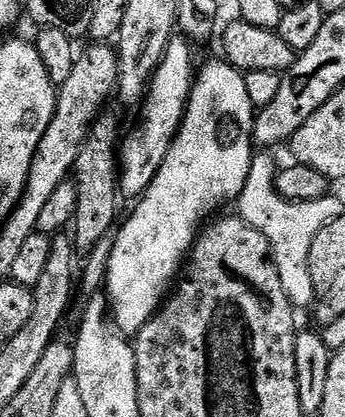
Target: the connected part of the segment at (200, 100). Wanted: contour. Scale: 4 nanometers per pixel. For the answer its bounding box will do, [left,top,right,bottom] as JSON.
[107,60,255,336]

